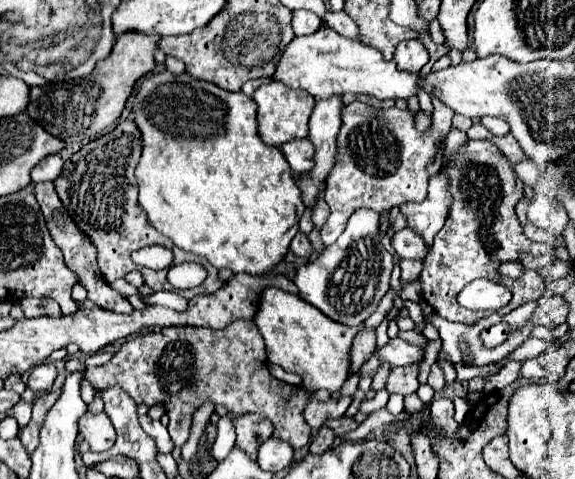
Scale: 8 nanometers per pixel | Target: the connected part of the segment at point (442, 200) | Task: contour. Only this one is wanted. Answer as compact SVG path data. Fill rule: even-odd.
M441 170L429 178L429 196L423 202L403 202L399 212L407 218L407 228L419 232L427 244L433 242L435 234L445 224L451 204L451 194L447 192L447 172Z

